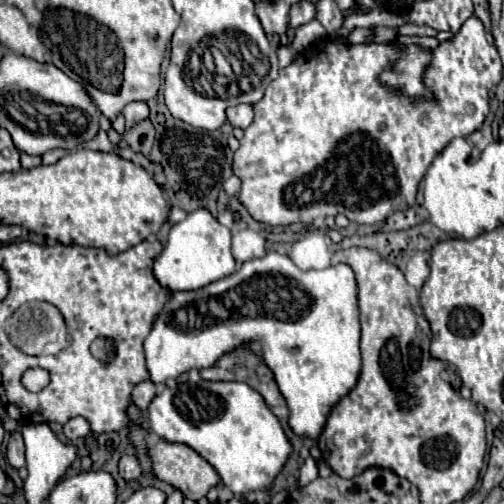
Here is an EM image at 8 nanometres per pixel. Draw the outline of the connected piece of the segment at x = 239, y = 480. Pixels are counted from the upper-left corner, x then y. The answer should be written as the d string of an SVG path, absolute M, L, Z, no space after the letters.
M200 381L196 385L178 383L176 389L166 387L150 403L148 419L160 439L186 443L200 453L234 495L268 491L292 453L292 443L264 397L238 381Z

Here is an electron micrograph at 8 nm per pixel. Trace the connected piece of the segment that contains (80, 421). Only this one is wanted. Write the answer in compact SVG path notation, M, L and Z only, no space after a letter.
M74 417L64 425L64 435L72 441L78 437L84 437L88 433L90 433L90 423L84 417Z

